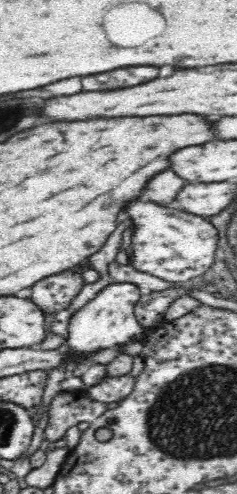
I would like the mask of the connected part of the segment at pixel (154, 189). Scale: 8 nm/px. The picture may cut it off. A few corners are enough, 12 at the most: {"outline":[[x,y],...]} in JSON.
{"outline":[[174,171],[156,175],[142,193],[158,207],[174,207],[188,181]]}

